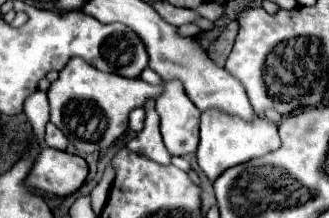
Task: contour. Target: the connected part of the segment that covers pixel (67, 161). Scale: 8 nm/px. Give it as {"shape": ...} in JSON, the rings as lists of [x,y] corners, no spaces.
{"shape":[[[44,148],[38,154],[25,185],[48,194],[68,196],[82,186],[86,176],[88,164],[82,156],[56,148]]]}

